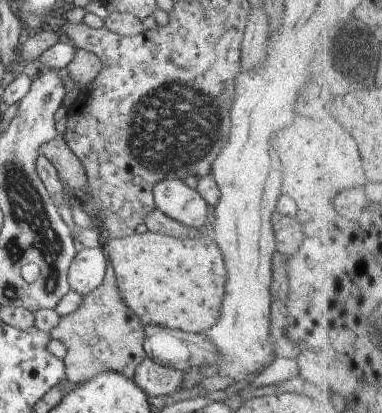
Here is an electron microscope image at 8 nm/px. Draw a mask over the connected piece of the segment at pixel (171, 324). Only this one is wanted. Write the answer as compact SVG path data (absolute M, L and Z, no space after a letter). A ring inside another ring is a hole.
M209 227L200 230L205 234L194 239L188 236L177 238L149 231L144 234L134 233L123 238L105 241L104 250L109 264L115 271L115 281L121 298L144 325L157 325L169 330L182 330L195 334L204 334L216 325L228 273L222 251L210 239L212 236Z

